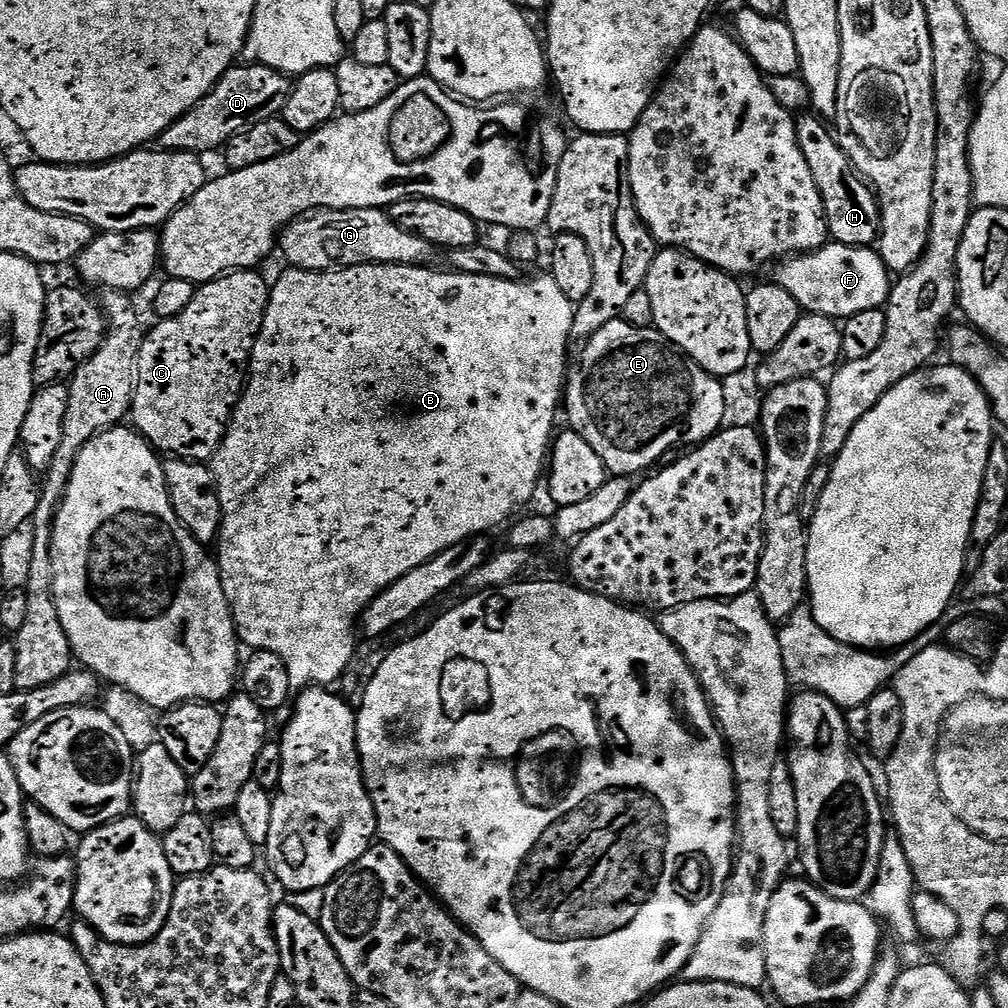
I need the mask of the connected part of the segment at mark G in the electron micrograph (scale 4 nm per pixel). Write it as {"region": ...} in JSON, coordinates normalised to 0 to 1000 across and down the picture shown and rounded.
{"region":[[[323,206],[297,215],[281,227],[276,238],[277,249],[282,249],[285,260],[291,266],[303,266],[309,270],[327,270],[334,266],[350,266],[356,262],[412,262],[425,264],[435,254],[435,247],[423,236],[403,228],[379,206]]]}

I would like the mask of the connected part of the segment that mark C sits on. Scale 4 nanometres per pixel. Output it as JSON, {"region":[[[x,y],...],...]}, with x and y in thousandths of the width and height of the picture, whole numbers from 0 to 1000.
{"region":[[[235,268],[218,274],[214,278],[208,278],[204,282],[197,283],[192,296],[188,300],[188,304],[185,304],[185,308],[181,308],[181,312],[177,312],[168,317],[159,317],[156,320],[156,325],[152,329],[150,326],[144,332],[143,341],[139,344],[139,354],[135,360],[135,388],[131,390],[129,417],[132,417],[130,420],[133,422],[134,428],[138,429],[152,444],[158,446],[160,449],[167,448],[163,450],[180,456],[206,458],[213,453],[214,447],[218,444],[218,439],[221,438],[222,431],[226,427],[226,418],[230,416],[230,406],[234,404],[234,400],[238,397],[238,390],[244,384],[244,370],[248,365],[250,348],[254,342],[258,324],[266,307],[268,282],[267,279],[262,279],[256,271],[257,269],[254,268]]]}

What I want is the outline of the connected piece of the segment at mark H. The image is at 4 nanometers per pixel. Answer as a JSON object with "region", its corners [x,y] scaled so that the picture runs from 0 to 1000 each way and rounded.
{"region":[[[795,114],[790,119],[790,136],[815,196],[822,235],[828,241],[844,246],[868,243],[873,233],[873,199],[869,197],[864,183],[854,175],[853,170],[845,163],[845,158],[833,146],[822,124],[820,127],[817,124],[820,122],[813,114],[805,114]]]}

